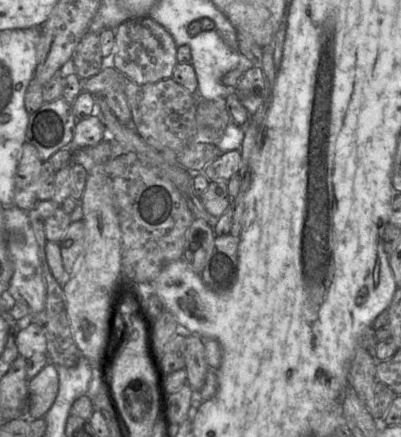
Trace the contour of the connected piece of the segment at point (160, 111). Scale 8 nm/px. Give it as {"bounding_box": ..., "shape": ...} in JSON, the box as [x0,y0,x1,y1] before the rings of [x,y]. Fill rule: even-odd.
{"bounding_box":[81,67,230,150],"shape":[[[104,67],[86,79],[81,79],[81,90],[91,94],[102,93],[107,86],[123,86],[130,106],[134,129],[139,136],[156,150],[182,150],[190,142],[218,144],[230,123],[226,98],[199,99],[172,77],[155,83],[139,85],[115,67]]]}

